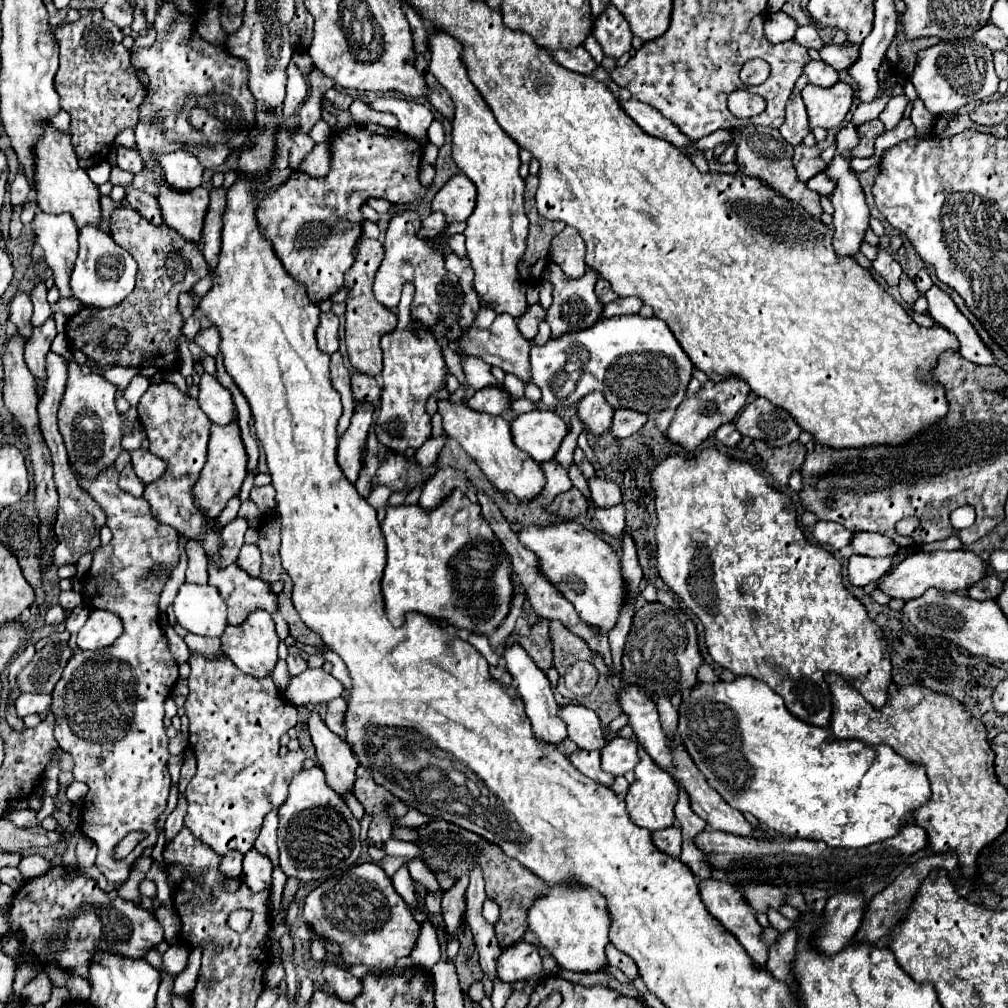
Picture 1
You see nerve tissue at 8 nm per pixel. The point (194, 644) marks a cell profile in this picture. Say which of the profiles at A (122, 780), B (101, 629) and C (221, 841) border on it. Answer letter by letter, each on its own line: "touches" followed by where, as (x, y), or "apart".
A: apart
B: apart
C: touches (206, 657)

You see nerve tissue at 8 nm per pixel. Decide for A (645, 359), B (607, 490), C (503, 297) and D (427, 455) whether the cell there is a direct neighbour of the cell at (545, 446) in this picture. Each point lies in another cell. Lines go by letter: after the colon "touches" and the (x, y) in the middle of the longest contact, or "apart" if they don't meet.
A: touches (549, 409)
B: apart
C: apart
D: apart

